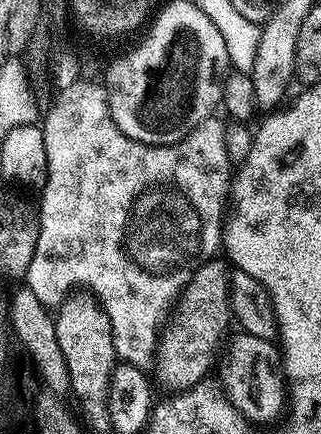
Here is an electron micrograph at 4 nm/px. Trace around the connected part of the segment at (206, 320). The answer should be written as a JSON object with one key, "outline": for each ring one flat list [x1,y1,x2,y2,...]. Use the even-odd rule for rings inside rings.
{"outline":[[220,256,211,258,192,273,192,279,184,285,184,291,176,299,175,313,163,323,159,331,154,359,155,381,160,381,168,392,188,390,209,377,208,369,211,366,213,369,221,345,220,337,227,332,228,322,230,326,232,318,228,303,229,281,229,263]]}

